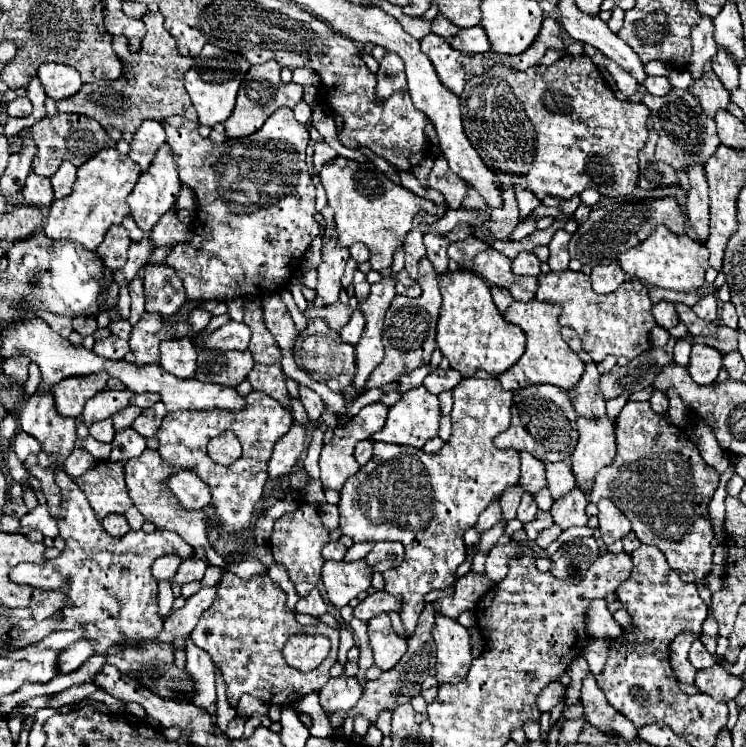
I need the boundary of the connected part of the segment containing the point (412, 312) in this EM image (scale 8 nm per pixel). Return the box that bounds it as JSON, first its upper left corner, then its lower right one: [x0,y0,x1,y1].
[367,257,441,387]

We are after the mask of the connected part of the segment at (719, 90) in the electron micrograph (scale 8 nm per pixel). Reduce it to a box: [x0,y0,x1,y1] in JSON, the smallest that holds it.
[689,71,729,117]

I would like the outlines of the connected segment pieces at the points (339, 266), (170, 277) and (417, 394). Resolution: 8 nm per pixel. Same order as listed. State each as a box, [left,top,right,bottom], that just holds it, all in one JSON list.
[[317,229,349,305],[145,263,187,317],[373,387,439,449]]

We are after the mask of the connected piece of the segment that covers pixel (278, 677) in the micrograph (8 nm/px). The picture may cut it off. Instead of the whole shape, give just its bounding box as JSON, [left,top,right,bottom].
[191,573,339,705]

